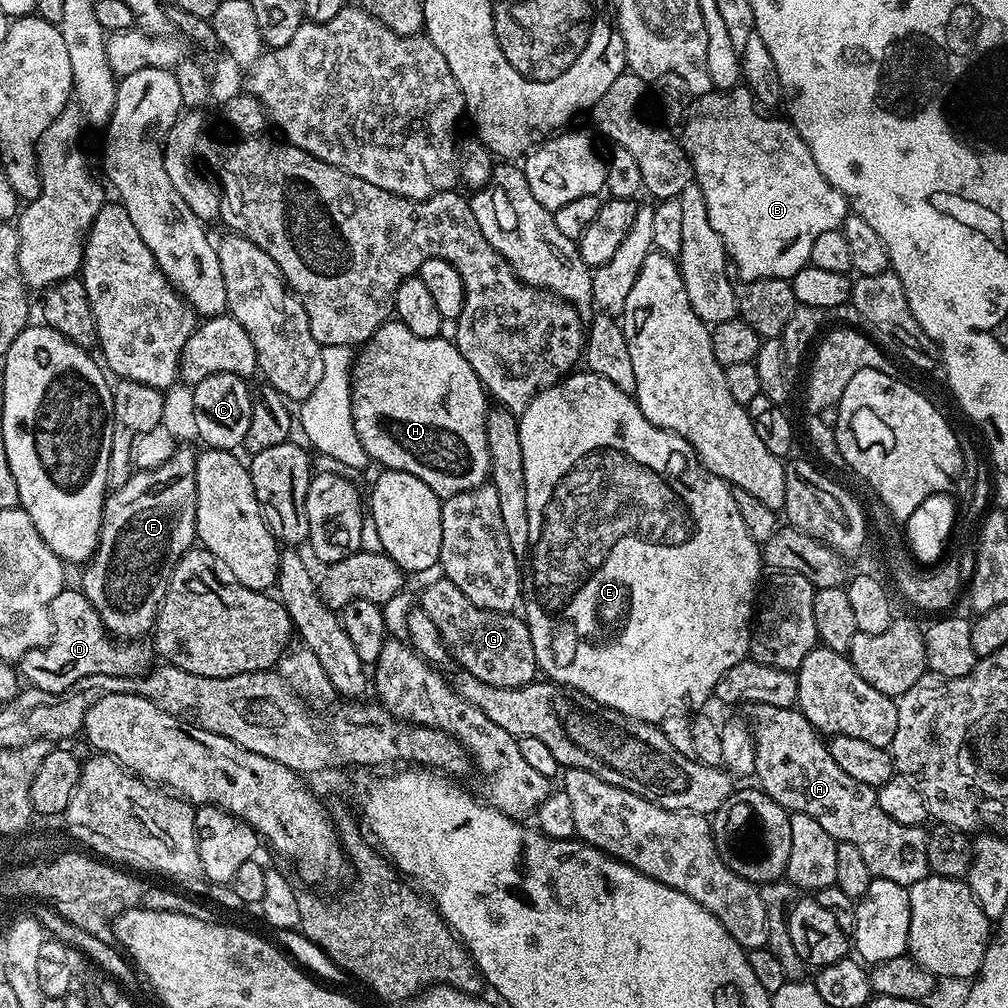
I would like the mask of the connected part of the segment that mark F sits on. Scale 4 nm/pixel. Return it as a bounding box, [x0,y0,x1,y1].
[82,447,197,642]

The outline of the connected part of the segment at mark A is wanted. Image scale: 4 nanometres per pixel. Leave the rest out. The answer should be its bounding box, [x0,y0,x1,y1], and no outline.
[746,704,929,886]

